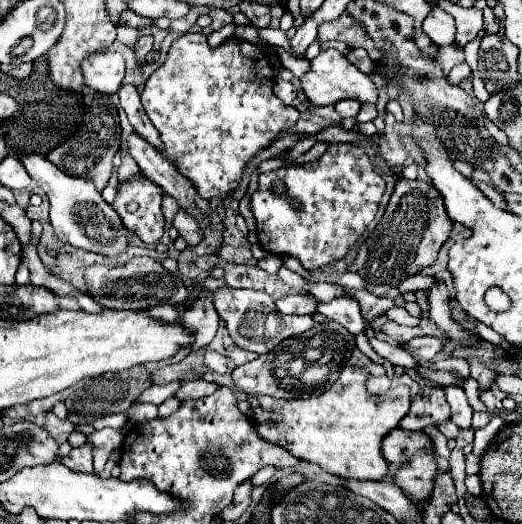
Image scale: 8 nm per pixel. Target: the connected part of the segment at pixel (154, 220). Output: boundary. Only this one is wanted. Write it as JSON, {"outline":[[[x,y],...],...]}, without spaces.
{"outline":[[[143,174],[117,188],[113,208],[123,224],[133,230],[143,242],[157,242],[163,236],[161,214],[161,188]]]}

